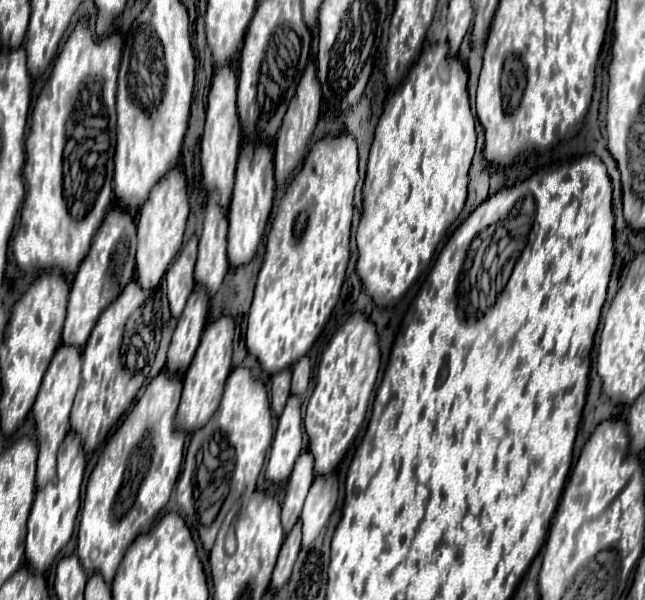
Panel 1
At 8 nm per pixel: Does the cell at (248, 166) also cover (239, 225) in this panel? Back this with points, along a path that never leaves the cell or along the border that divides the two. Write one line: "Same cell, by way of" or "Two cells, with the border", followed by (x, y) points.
Same cell, by way of (238, 195)

